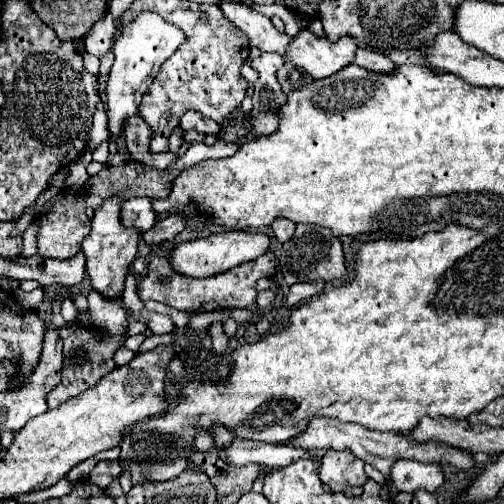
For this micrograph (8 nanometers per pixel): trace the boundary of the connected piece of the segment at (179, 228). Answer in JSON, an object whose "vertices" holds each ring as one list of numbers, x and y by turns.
{"vertices":[[171,214,163,220,157,220,157,224,149,232,141,234,141,238,149,246,157,246,161,242,173,240,179,232,183,232,183,228,185,228,185,218,179,214]]}

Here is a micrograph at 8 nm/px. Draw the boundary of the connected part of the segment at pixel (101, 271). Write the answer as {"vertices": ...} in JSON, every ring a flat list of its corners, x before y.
{"vertices":[[119,196,103,200,101,208,95,210,95,218,91,222,91,234,83,240,83,254,87,258,87,274,91,278,91,286,107,300,121,298,125,290,125,276,129,272,131,262,137,254,139,232,135,228,125,228,119,222,119,208,123,200]]}

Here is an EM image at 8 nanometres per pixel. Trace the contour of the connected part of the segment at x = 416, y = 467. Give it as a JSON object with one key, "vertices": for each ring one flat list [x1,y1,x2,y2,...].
{"vertices":[[397,460,391,468,389,480,399,492,415,492,419,488,435,492,443,484,443,470,437,464]]}

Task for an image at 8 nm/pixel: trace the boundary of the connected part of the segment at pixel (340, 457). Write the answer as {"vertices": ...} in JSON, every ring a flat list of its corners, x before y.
{"vertices":[[327,450,321,462,319,478,321,482,327,482,331,492,345,492,347,488,363,486,369,480,363,470,363,460,353,456,349,450]]}

